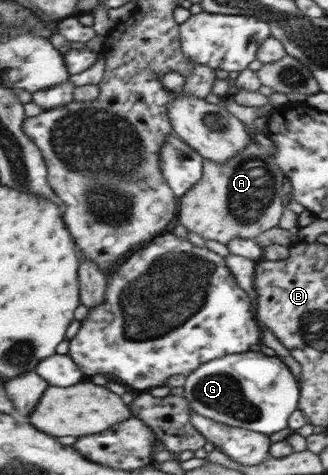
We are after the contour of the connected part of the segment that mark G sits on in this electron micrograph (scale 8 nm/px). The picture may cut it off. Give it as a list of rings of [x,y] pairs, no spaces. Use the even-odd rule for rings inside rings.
[[[246,351],[241,354],[229,354],[205,362],[199,369],[187,375],[182,385],[182,397],[188,402],[189,408],[195,413],[212,419],[217,423],[224,423],[229,427],[245,428],[269,436],[287,427],[287,417],[295,411],[297,397],[297,383],[291,377],[289,369],[285,367],[279,357],[261,355],[257,351]]]

